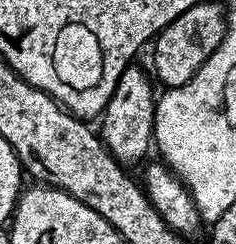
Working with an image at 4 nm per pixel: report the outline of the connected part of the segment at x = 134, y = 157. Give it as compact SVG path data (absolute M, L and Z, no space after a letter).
M137 63L126 65L123 75L119 75L119 83L115 83L115 91L111 91L111 99L107 99L107 107L99 118L100 139L109 154L123 167L137 164L140 166L146 160L144 157L148 155L149 149L151 153L151 146L154 144L153 124L157 97L153 93L154 78L150 74L149 77Z

